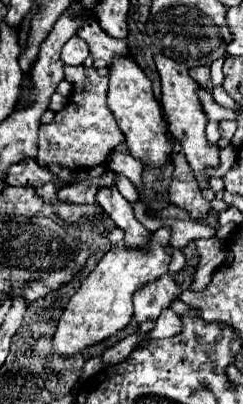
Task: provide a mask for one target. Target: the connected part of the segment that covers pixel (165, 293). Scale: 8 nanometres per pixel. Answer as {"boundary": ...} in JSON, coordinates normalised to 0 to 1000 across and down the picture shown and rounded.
{"boundary":[[[671,681],[638,700],[597,705],[572,725],[547,730],[556,750],[556,795],[580,804],[597,795],[646,795],[671,765],[695,765],[704,750],[745,730],[745,710],[720,700],[720,681]]]}

